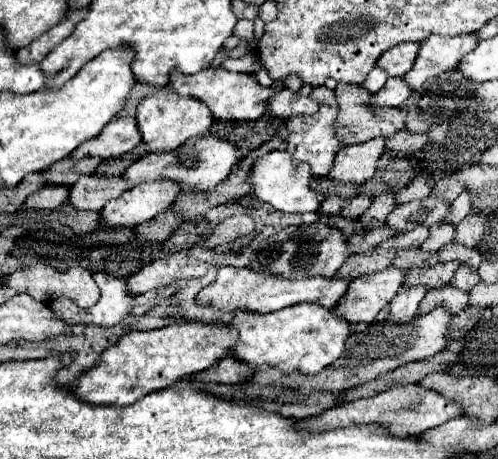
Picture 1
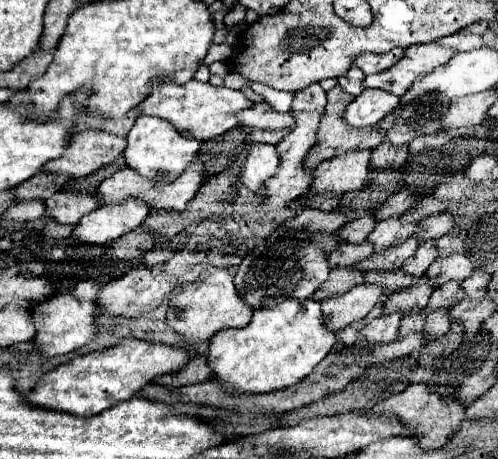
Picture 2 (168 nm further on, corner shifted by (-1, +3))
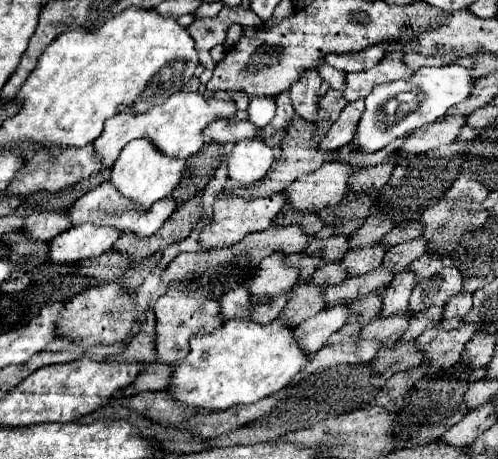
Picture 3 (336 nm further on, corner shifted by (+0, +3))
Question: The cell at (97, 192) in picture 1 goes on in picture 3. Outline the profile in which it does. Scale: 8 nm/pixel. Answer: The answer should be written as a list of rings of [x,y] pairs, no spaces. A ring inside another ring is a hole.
[[[48,211],[48,213],[32,213],[24,217],[22,231],[32,241],[50,241],[70,227],[70,219],[66,213]]]

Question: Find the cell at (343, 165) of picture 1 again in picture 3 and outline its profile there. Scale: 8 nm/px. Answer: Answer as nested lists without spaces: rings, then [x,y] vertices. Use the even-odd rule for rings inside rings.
[[[338,161],[326,163],[324,167],[296,179],[284,189],[286,201],[300,213],[314,213],[324,207],[340,203],[348,189],[348,177],[352,169]]]

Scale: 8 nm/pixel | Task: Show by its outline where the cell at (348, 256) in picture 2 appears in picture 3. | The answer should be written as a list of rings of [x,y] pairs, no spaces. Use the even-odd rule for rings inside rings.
[[[324,263],[322,267],[316,269],[316,273],[310,277],[310,281],[316,281],[320,287],[330,287],[338,285],[346,279],[346,269],[340,263]]]

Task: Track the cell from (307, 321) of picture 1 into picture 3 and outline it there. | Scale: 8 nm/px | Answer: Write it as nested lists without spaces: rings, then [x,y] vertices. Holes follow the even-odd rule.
[[[232,319],[232,321],[226,321],[220,329],[198,335],[190,341],[190,353],[188,353],[188,357],[184,357],[184,361],[178,361],[174,365],[174,373],[170,377],[170,385],[166,391],[180,405],[196,407],[196,409],[204,409],[204,411],[224,411],[234,405],[248,405],[248,403],[256,403],[268,395],[274,395],[276,391],[284,389],[288,385],[288,381],[306,363],[308,363],[308,355],[298,349],[292,329],[286,327],[284,323],[272,321],[268,325],[256,325],[252,321]]]

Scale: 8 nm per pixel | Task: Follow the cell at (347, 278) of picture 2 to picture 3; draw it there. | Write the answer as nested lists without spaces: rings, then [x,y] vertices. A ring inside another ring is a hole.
[[[312,283],[296,285],[292,289],[292,293],[288,293],[288,303],[282,309],[278,321],[288,321],[288,325],[296,327],[302,321],[306,321],[308,317],[322,311],[324,307],[326,307],[326,303],[322,299],[322,289],[320,287],[316,287]]]

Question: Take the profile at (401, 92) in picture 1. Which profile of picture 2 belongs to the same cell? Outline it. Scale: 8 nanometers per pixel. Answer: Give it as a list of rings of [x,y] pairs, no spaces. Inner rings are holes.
[[[365,89],[359,97],[355,97],[349,103],[349,107],[345,111],[345,119],[353,127],[375,125],[387,113],[397,109],[397,105],[399,105],[399,97],[397,95],[385,93],[381,89]]]

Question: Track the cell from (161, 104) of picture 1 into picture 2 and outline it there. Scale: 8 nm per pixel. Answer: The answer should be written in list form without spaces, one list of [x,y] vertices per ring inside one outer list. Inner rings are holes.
[[[137,117],[133,129],[127,135],[127,147],[125,147],[125,161],[129,167],[139,171],[145,177],[155,177],[155,173],[163,173],[169,181],[175,179],[195,157],[199,151],[201,141],[193,141],[193,137],[185,137],[169,125],[169,121],[161,117]]]

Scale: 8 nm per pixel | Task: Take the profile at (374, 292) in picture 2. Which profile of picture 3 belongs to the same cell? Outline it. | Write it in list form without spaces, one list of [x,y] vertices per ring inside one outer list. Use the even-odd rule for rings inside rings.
[[[338,305],[338,307],[330,307],[324,309],[320,313],[316,313],[314,317],[306,319],[304,323],[300,323],[296,329],[296,343],[300,345],[300,349],[304,349],[304,353],[316,353],[318,349],[322,349],[328,341],[328,337],[332,333],[336,333],[348,319],[350,311],[346,305]]]

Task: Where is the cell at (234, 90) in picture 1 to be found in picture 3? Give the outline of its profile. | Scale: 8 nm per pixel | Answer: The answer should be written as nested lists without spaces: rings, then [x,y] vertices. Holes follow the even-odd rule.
[[[180,91],[180,93],[174,93],[166,103],[162,103],[158,107],[152,107],[142,115],[134,115],[132,111],[124,109],[120,113],[116,113],[114,117],[110,117],[104,123],[102,135],[92,143],[94,145],[94,155],[102,163],[102,167],[110,169],[126,143],[130,143],[132,139],[148,139],[164,155],[176,157],[176,159],[188,159],[190,155],[198,153],[200,147],[204,145],[204,135],[202,135],[204,127],[208,123],[212,123],[214,119],[230,117],[234,113],[236,113],[234,101],[204,99],[200,93]]]

